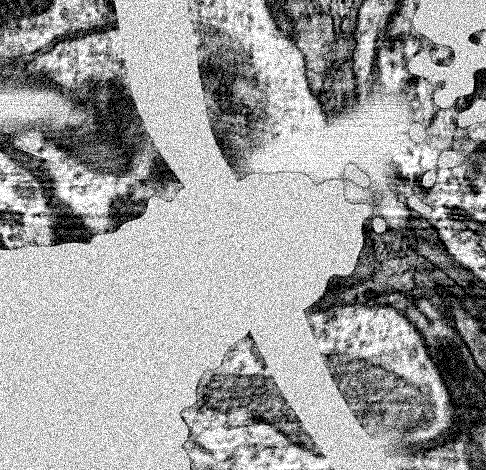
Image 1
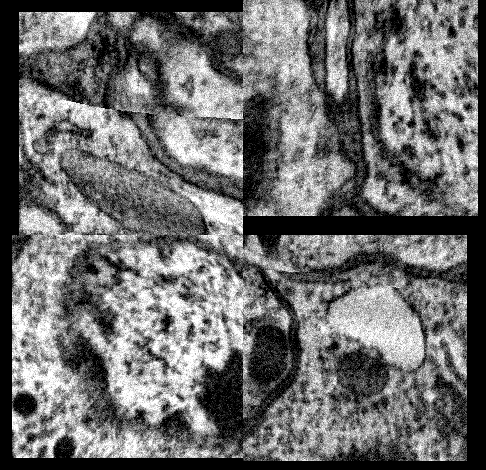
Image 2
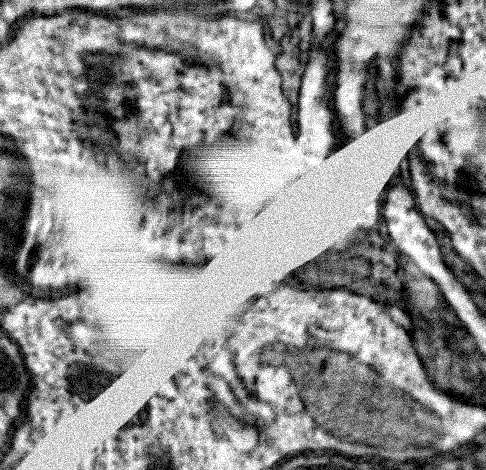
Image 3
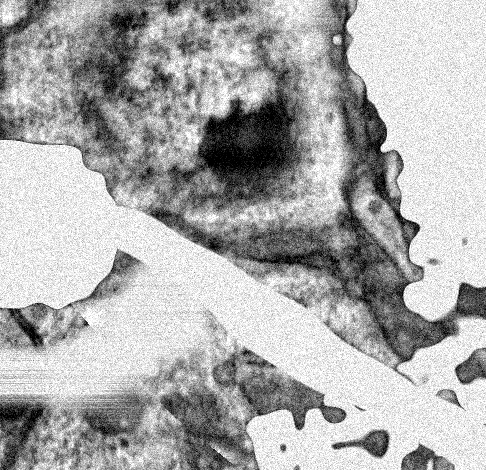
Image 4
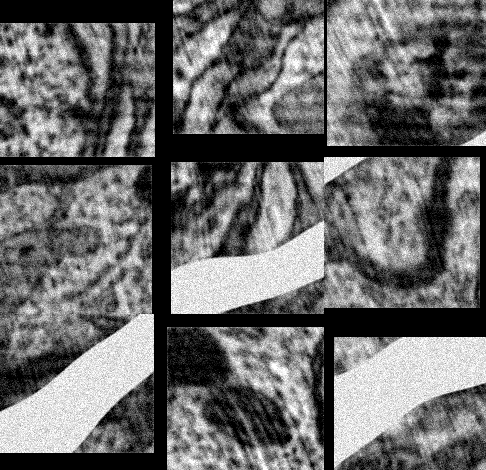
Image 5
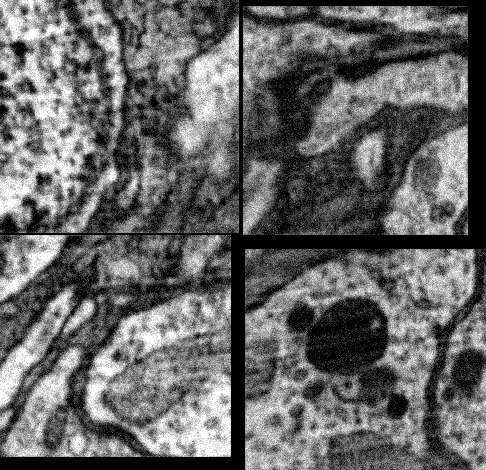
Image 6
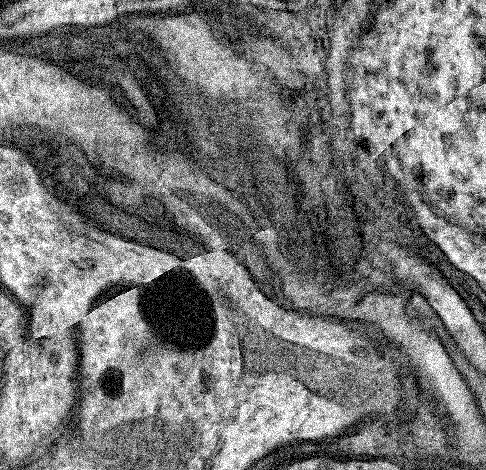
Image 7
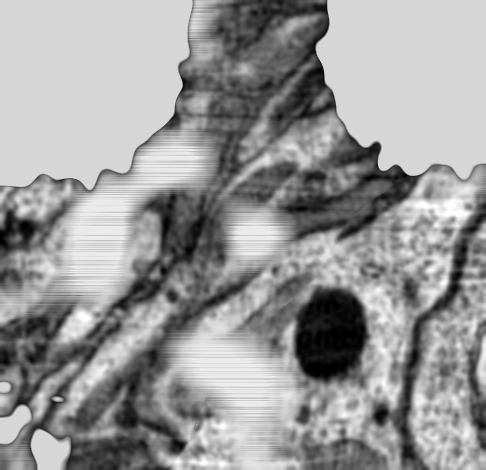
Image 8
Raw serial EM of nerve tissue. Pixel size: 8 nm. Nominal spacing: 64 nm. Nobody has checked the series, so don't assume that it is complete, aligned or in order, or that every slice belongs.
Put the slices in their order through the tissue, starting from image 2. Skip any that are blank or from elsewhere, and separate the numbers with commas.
2, 4, 3, 5, 1, 6, 7, 8

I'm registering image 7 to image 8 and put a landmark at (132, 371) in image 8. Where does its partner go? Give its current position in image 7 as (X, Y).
(401, 363)

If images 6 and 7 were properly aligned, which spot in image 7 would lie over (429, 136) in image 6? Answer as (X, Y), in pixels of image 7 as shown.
(9, 147)

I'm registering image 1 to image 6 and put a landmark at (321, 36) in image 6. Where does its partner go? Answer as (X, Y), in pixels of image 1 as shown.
(108, 45)

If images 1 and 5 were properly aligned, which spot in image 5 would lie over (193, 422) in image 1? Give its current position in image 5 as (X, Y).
(103, 267)

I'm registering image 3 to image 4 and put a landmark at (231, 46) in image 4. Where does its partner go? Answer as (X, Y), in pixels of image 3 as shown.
(204, 88)

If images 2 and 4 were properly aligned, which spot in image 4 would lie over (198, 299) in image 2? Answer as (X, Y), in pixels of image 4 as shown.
(196, 48)

